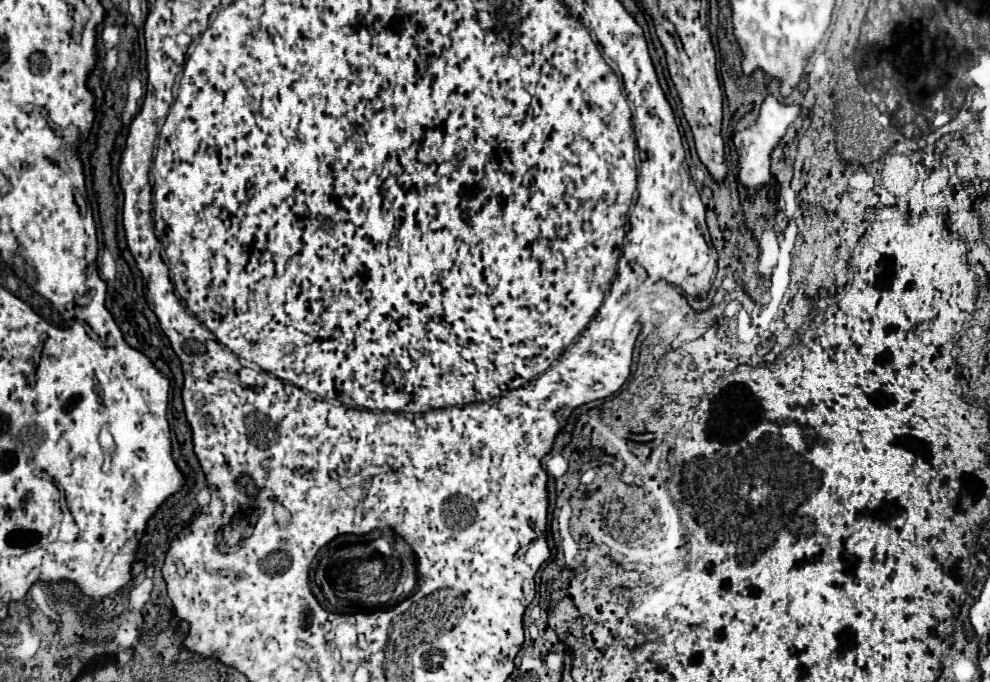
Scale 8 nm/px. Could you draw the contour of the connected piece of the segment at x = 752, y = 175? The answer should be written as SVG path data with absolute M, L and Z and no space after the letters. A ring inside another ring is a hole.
M769 95L763 101L763 105L761 105L761 113L759 113L757 123L751 129L739 131L733 137L735 149L739 153L739 181L743 183L745 191L749 195L759 193L759 189L763 189L769 183L769 179L771 179L771 173L769 173L769 153L779 144L781 137L787 131L787 127L797 119L797 115L799 115L799 107L797 105L785 105L785 103L777 101L773 95ZM741 133L745 133L745 135L741 135Z

